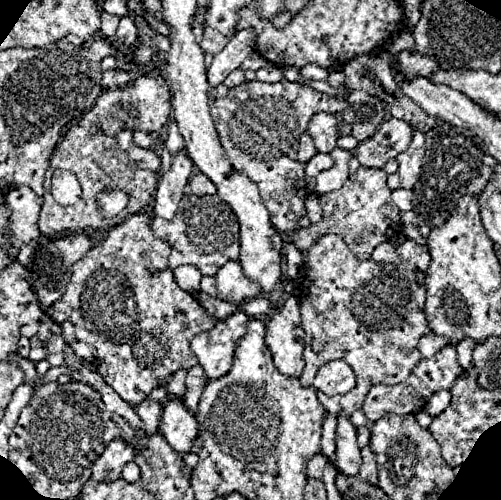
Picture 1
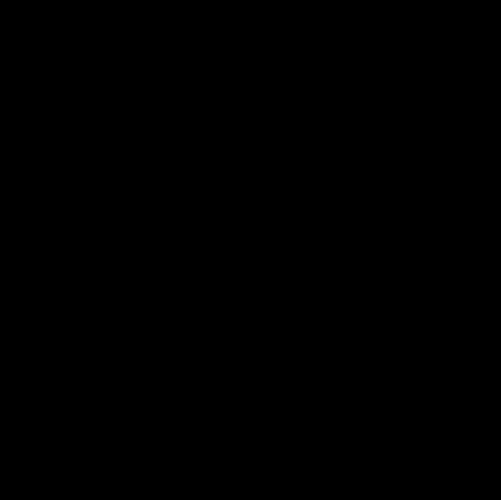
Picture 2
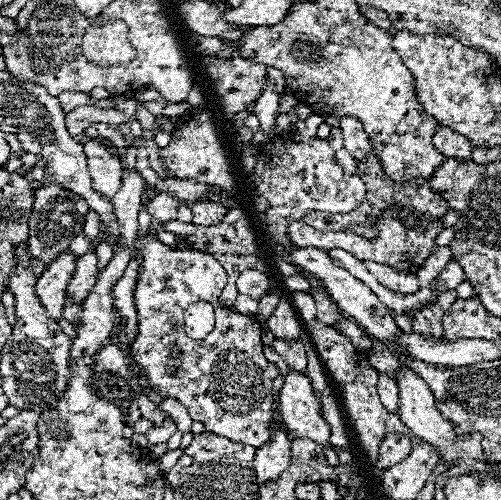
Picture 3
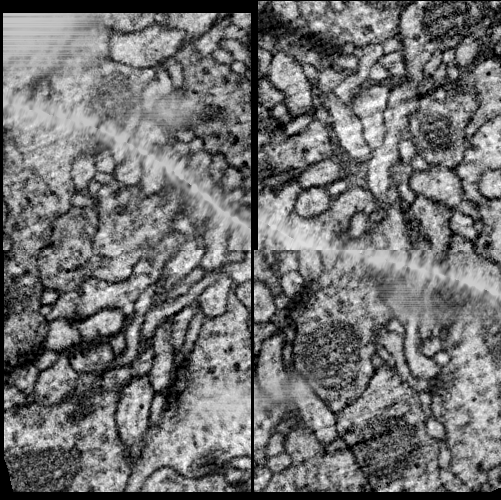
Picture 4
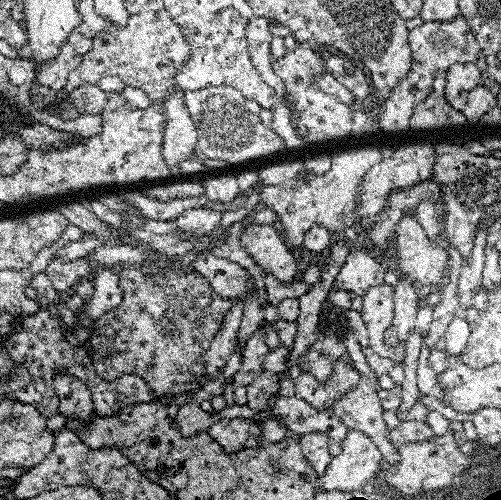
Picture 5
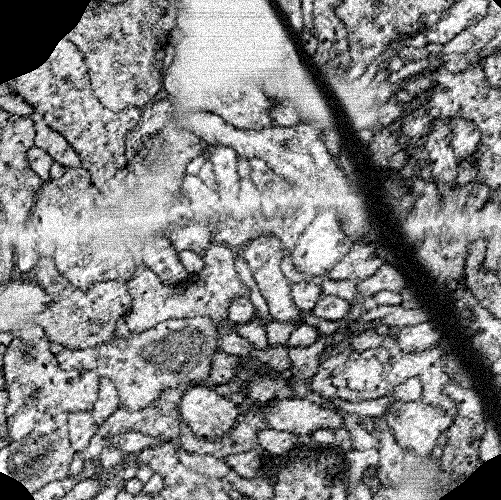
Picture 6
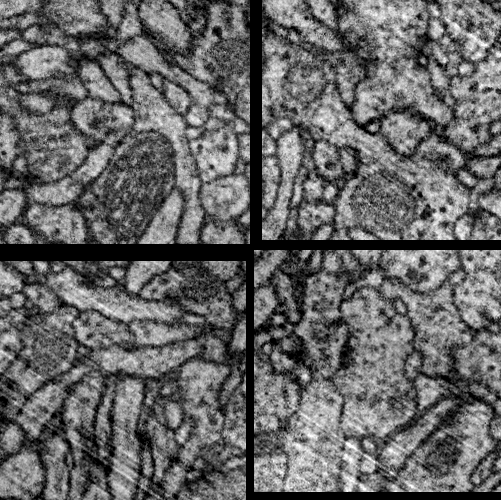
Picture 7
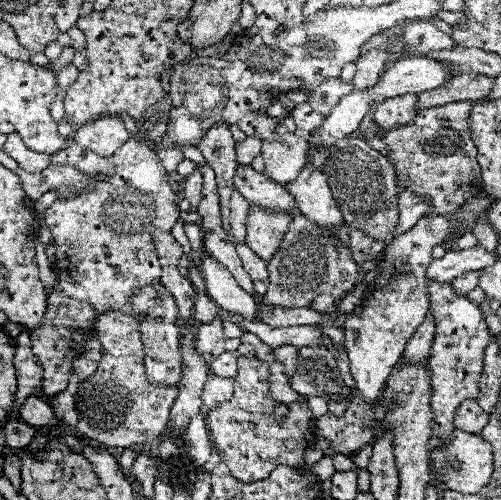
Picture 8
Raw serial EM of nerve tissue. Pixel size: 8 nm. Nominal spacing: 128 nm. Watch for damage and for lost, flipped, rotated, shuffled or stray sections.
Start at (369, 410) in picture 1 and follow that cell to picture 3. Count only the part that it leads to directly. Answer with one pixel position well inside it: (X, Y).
(433, 266)

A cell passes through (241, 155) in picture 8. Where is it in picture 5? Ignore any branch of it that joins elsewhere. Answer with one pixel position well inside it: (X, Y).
(286, 332)

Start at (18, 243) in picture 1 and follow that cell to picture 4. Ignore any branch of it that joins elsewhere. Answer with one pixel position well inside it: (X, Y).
(438, 183)

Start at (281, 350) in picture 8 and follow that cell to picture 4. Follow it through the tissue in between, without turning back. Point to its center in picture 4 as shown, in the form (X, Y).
(216, 411)

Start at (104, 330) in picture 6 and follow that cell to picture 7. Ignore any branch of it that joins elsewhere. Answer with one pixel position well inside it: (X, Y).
(437, 325)

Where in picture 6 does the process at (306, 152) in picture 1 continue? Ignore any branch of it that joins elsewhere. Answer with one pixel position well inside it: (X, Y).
(306, 295)

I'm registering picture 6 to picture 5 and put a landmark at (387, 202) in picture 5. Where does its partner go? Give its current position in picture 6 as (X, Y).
(172, 361)

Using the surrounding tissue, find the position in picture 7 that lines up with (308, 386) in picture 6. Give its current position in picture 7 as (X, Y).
(323, 97)

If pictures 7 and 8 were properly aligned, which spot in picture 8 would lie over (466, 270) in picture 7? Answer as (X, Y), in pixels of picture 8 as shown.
(37, 278)

